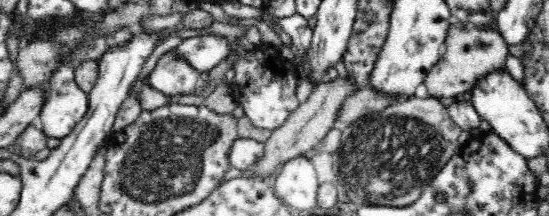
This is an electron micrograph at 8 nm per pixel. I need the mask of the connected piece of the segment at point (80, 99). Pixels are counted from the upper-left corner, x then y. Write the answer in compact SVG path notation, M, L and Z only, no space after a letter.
M97 37L90 47L83 47L83 43L72 50L70 59L63 61L60 67L52 74L50 78L51 94L49 98L44 102L40 112L40 118L42 120L42 131L47 135L47 138L65 138L72 130L81 122L81 119L85 116L89 106L89 94L85 93L75 81L74 67L81 64L83 60L99 60L103 56L103 52L107 52L107 46L111 41L105 37Z

